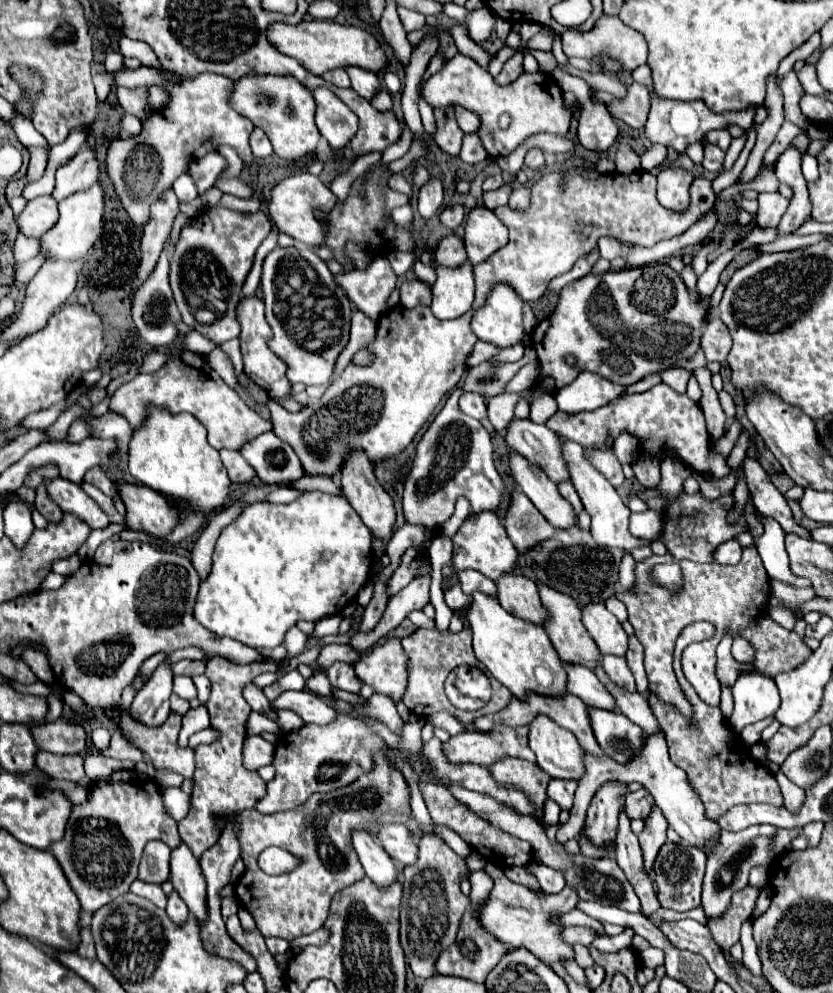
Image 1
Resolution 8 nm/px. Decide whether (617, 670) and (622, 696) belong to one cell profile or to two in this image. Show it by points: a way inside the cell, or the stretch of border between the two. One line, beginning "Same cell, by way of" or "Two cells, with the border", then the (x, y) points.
Two cells, with the border (600, 664), (611, 683), (624, 687), (628, 692), (636, 692)

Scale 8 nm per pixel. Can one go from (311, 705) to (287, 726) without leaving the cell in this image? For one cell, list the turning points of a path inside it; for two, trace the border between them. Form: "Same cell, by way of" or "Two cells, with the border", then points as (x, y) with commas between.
Two cells, with the border (275, 712), (282, 708), (293, 710), (305, 723)

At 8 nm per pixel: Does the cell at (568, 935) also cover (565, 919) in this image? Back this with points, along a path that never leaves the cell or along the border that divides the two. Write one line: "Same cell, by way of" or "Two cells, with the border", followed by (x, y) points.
Two cells, with the border (565, 928), (569, 928), (570, 926), (584, 925), (588, 928), (595, 928), (597, 931), (599, 931), (599, 934)

